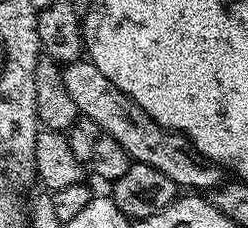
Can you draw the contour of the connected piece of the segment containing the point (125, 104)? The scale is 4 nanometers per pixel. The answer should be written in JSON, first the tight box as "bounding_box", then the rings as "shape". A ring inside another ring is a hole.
{"bounding_box":[62,59,222,191],"shape":[[[89,59],[69,62],[63,68],[62,78],[79,114],[92,119],[92,123],[96,123],[96,127],[105,136],[116,139],[116,143],[120,143],[120,147],[128,151],[131,162],[139,161],[148,167],[156,167],[156,171],[164,171],[168,179],[172,179],[186,191],[209,191],[222,184],[222,166],[203,155],[182,133],[162,128],[160,123],[156,123],[156,119],[152,119],[152,115],[148,115],[148,111],[144,111],[131,97],[124,95],[124,91],[120,91],[120,87],[116,87],[112,79],[100,75],[100,67],[96,67]]]}

